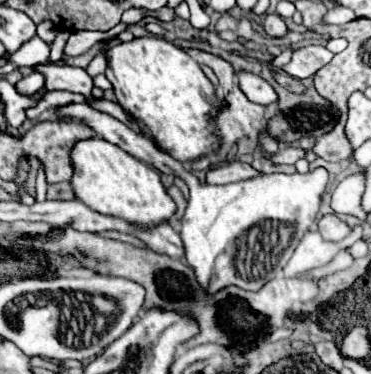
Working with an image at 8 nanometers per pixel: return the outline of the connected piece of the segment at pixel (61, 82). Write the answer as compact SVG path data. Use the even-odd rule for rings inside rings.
M37 65L35 69L39 69L45 75L45 83L31 98L38 100L48 91L61 90L79 93L89 103L97 101L91 93L93 79L87 75L87 71L79 67L65 67L65 65Z

